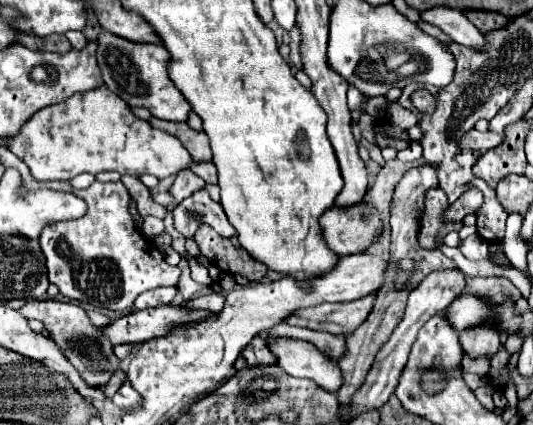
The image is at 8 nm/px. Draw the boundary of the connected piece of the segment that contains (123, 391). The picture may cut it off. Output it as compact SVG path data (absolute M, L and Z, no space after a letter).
M124 381L122 387L118 389L118 393L112 397L112 401L120 407L120 409L136 409L142 405L142 395L128 383Z

